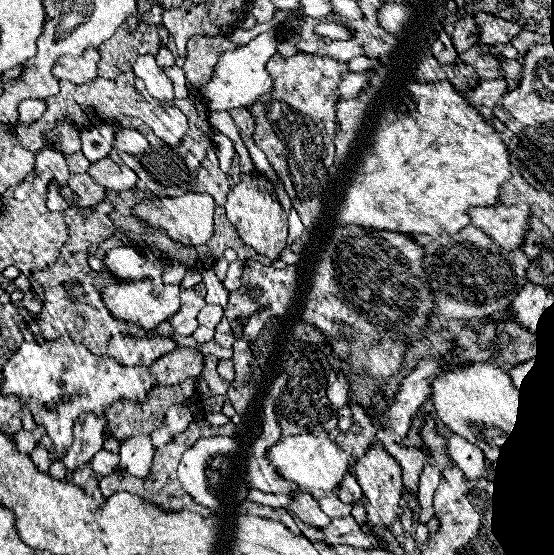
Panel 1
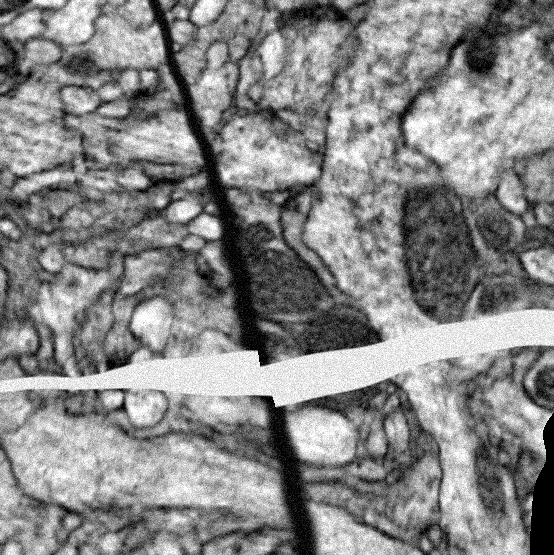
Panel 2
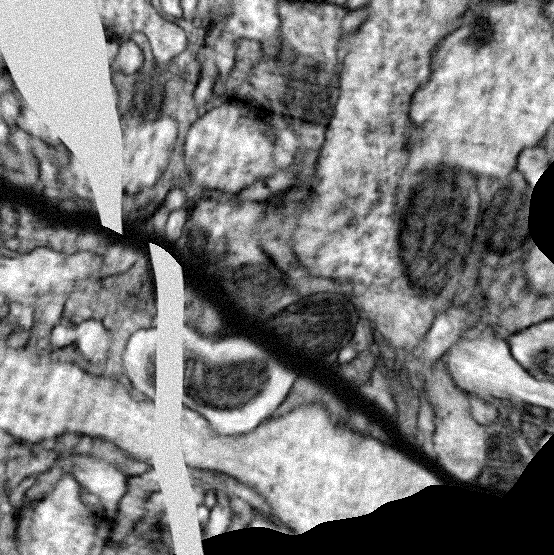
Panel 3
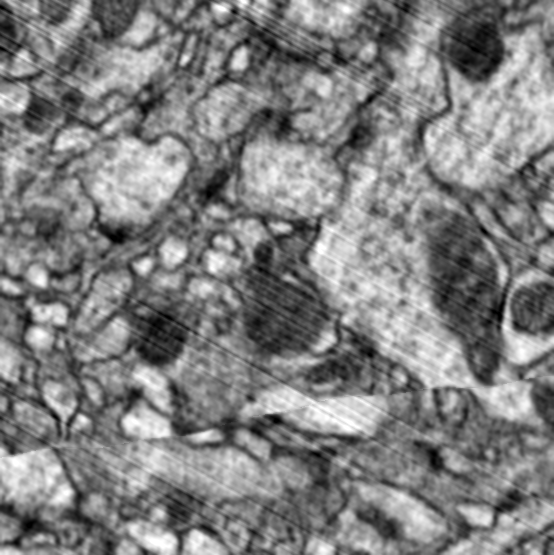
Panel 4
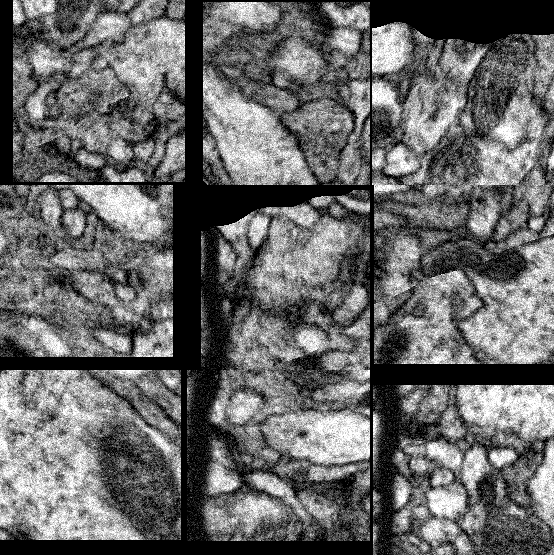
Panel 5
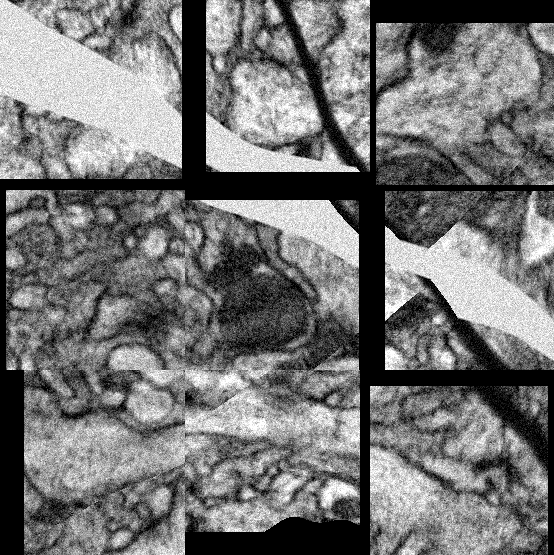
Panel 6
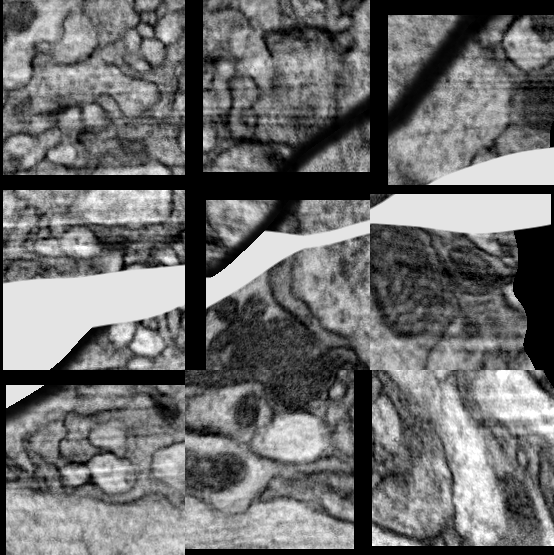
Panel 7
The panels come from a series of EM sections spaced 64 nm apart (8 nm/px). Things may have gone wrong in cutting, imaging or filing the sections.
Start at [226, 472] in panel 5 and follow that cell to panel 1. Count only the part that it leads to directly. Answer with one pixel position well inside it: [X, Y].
[137, 455]

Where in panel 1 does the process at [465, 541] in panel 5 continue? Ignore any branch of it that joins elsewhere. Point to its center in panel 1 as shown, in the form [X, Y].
[221, 267]

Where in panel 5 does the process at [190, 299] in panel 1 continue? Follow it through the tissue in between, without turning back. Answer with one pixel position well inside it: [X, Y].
[438, 530]

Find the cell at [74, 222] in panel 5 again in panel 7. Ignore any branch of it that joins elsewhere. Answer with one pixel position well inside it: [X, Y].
[385, 423]

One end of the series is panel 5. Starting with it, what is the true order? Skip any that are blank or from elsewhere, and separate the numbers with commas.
5, 4, 6, 2, 7, 3, 1

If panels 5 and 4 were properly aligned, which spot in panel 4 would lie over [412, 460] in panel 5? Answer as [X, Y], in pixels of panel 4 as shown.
[197, 217]

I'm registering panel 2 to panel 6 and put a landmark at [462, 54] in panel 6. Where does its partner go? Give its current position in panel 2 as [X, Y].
[501, 77]

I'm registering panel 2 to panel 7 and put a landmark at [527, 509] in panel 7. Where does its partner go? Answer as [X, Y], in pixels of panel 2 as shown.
[498, 503]

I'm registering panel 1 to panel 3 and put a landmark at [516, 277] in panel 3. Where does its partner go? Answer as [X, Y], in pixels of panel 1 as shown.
[510, 316]

